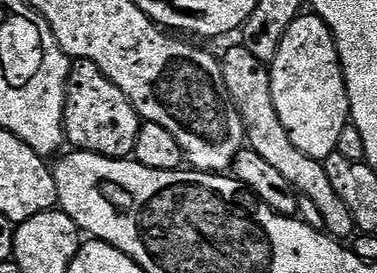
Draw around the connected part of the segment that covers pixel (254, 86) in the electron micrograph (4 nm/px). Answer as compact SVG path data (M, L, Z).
M236 43L222 53L222 64L224 66L224 78L226 87L232 96L232 102L238 107L238 111L244 119L246 126L246 141L249 148L258 152L266 163L272 164L290 183L297 192L310 198L312 203L317 204L321 216L324 218L324 231L329 236L339 241L349 240L356 231L353 216L346 203L338 198L326 174L323 160L306 155L298 151L289 132L278 119L278 111L274 107L274 95L272 94L272 74L269 66L263 61L254 59L250 51L242 43Z

